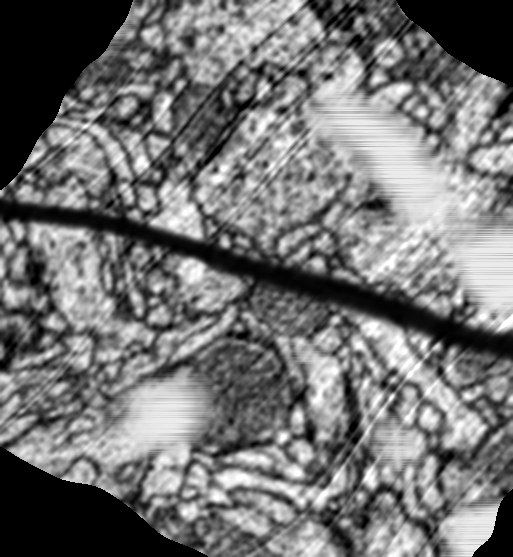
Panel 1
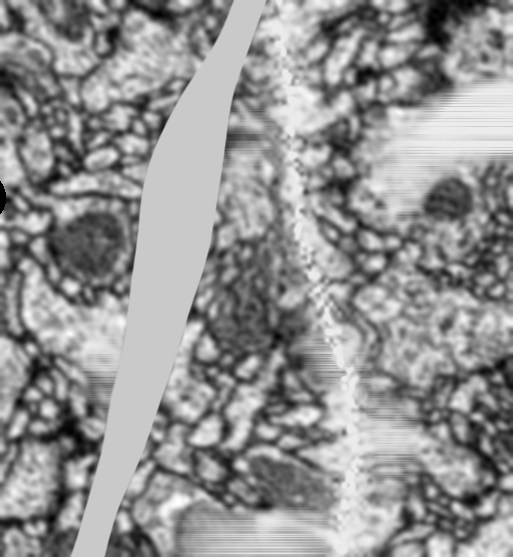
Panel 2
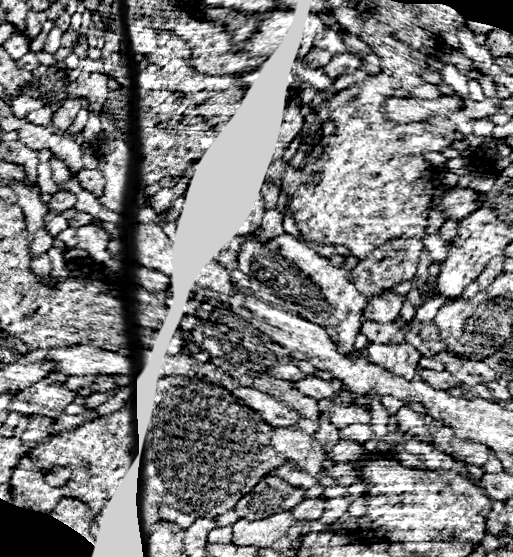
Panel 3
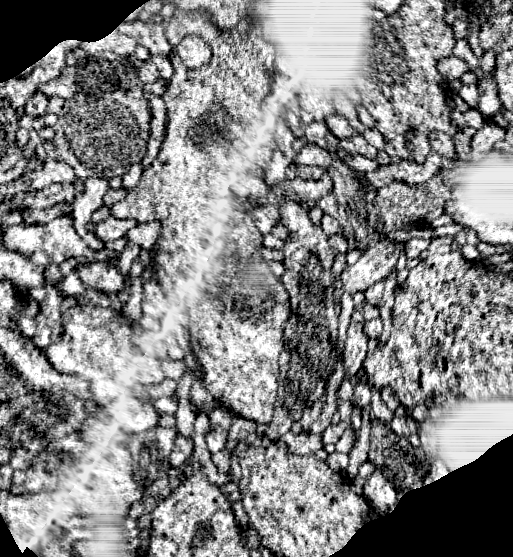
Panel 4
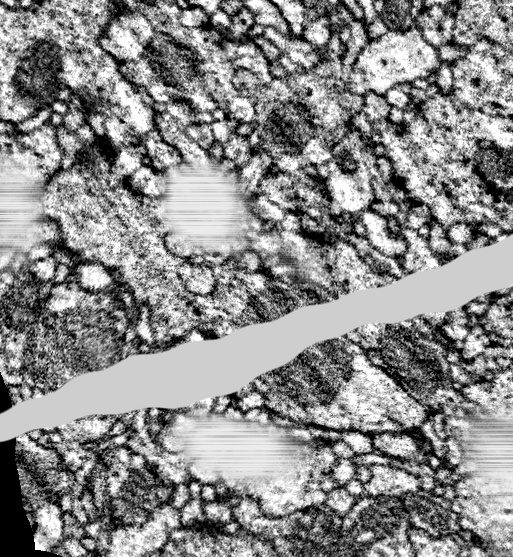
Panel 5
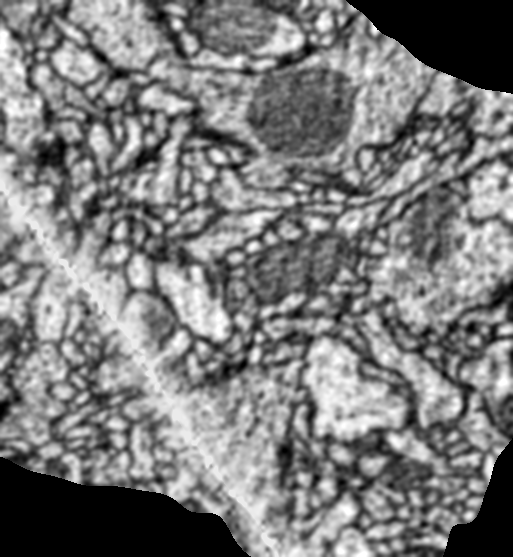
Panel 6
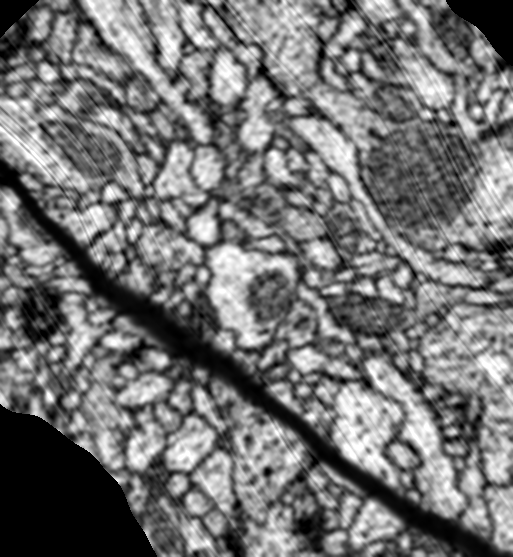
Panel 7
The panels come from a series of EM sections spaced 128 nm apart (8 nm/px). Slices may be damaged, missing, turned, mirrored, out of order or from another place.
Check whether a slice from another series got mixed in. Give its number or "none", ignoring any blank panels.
none

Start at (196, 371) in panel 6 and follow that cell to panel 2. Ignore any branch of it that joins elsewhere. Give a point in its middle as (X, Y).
(369, 262)

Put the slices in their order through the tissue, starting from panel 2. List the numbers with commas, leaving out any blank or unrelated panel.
2, 1, 3, 7, 6, 4, 5

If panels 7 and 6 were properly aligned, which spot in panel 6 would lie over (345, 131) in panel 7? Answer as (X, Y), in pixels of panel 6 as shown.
(208, 95)

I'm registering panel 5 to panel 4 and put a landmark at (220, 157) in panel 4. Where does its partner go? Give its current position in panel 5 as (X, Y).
(151, 249)

